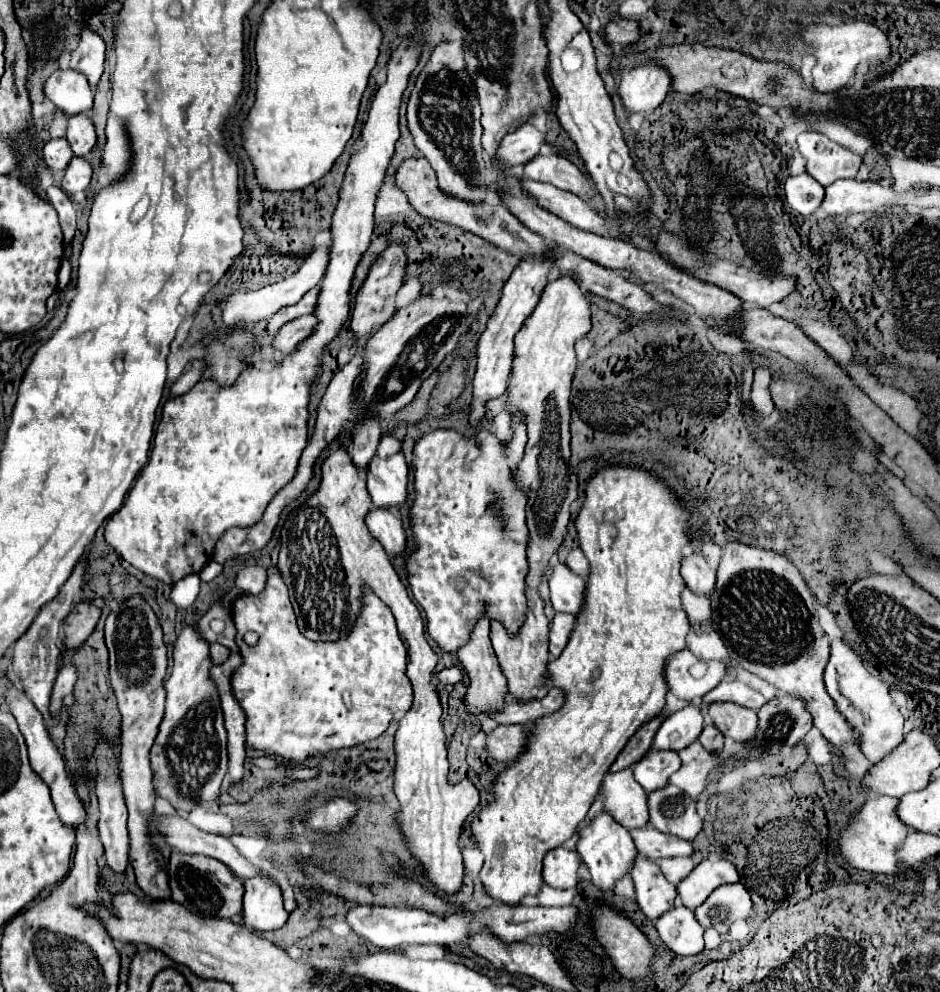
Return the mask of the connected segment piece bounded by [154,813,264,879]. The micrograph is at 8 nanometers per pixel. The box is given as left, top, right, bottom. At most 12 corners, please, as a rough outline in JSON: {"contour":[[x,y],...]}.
{"contour":[[154,813],[160,837],[180,853],[228,865],[240,879],[262,875],[224,837],[178,815]]}

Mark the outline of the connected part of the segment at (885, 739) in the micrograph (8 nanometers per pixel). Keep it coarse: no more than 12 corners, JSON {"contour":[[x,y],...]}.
{"contour":[[840,639],[824,683],[860,733],[882,761],[904,741],[904,717],[888,685]]}

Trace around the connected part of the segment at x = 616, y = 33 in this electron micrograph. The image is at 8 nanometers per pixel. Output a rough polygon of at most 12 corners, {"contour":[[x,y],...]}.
{"contour":[[614,17],[604,27],[610,47],[630,47],[640,39],[640,25]]}

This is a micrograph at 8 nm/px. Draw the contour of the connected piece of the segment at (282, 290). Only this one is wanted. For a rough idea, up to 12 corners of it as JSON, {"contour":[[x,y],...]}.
{"contour":[[318,247],[286,281],[220,301],[224,325],[260,321],[298,303],[326,273]]}

